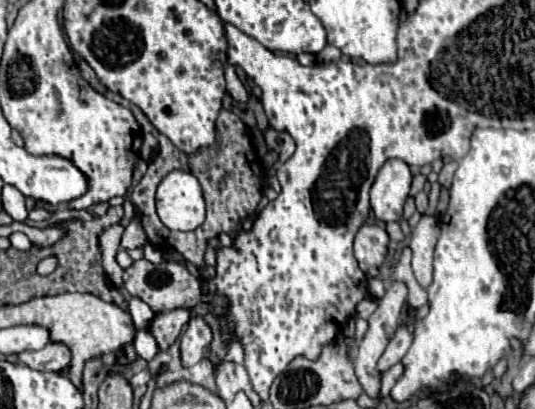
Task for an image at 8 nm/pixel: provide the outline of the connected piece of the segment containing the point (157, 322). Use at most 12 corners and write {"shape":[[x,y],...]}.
{"shape":[[190,311],[158,313],[150,333],[166,351],[190,321]]}

